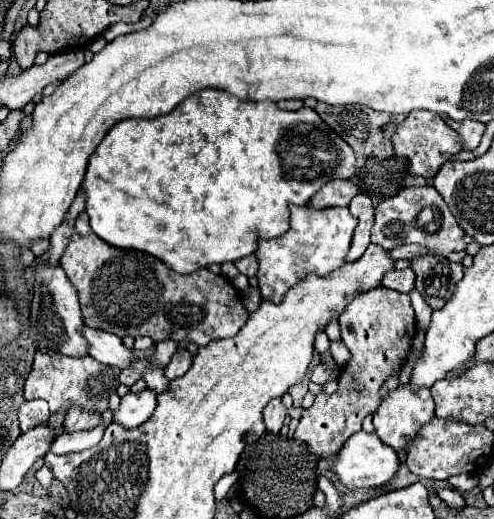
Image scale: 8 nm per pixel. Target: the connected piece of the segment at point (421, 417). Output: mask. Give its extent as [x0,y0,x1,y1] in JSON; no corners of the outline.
[373,385,435,455]

